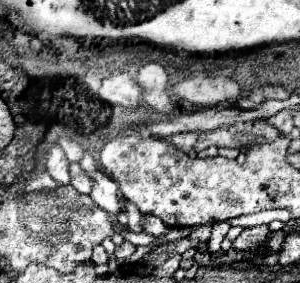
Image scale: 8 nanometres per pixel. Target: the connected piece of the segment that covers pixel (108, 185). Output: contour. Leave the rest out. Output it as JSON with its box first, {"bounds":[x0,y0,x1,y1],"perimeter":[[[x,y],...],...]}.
{"bounds":[90,172,122,218],"perimeter":[[[94,172],[90,174],[94,176],[94,188],[90,192],[90,196],[94,198],[94,202],[106,210],[108,214],[112,214],[112,218],[116,218],[122,212],[122,200],[118,194],[118,186],[116,182],[112,182],[106,174],[102,172]]]}

